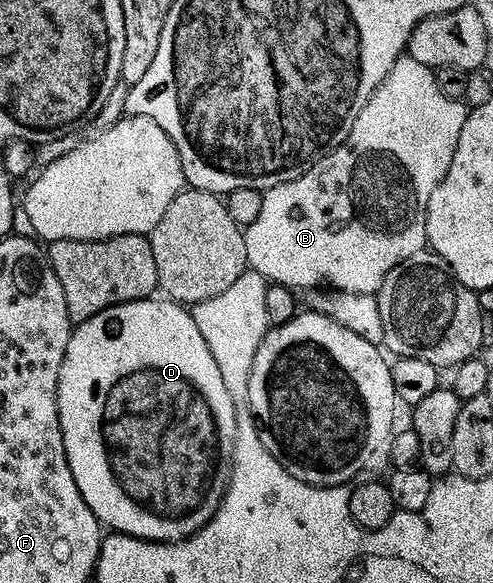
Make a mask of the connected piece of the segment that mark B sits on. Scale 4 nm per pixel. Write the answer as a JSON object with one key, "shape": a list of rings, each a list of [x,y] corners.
{"shape":[[[403,54],[401,59],[392,65],[388,77],[372,93],[368,105],[360,109],[360,117],[356,117],[356,122],[352,125],[352,133],[344,137],[344,141],[332,153],[328,153],[312,169],[308,169],[300,177],[292,181],[284,181],[275,187],[269,187],[262,192],[263,204],[260,213],[257,214],[256,221],[252,221],[244,227],[244,246],[247,249],[246,266],[251,271],[260,273],[271,284],[282,284],[291,289],[298,287],[310,287],[309,289],[333,289],[336,291],[347,291],[348,293],[364,293],[374,295],[380,289],[384,277],[400,261],[412,257],[418,251],[427,246],[426,242],[426,210],[428,209],[428,197],[432,197],[432,191],[448,173],[448,165],[452,165],[452,153],[456,153],[456,141],[460,137],[460,129],[464,129],[464,121],[468,114],[468,107],[465,102],[457,101],[450,95],[442,92],[442,87],[438,84],[438,79],[431,68],[420,65],[412,56]]]}

